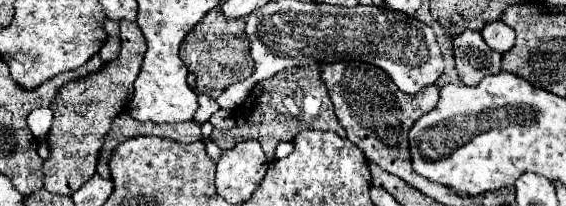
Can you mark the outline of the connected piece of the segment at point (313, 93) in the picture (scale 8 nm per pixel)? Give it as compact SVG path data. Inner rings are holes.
M319 65L309 67L297 67L297 69L285 69L277 77L265 79L253 87L249 97L233 111L233 117L237 117L237 125L229 129L229 133L221 133L215 129L211 133L213 141L221 149L233 147L239 141L259 141L269 161L275 159L275 147L281 141L293 141L293 137L301 129L321 129L321 131L335 131L341 137L345 137L345 129L335 117L333 103L329 99L329 93L325 89L325 83L321 81Z

